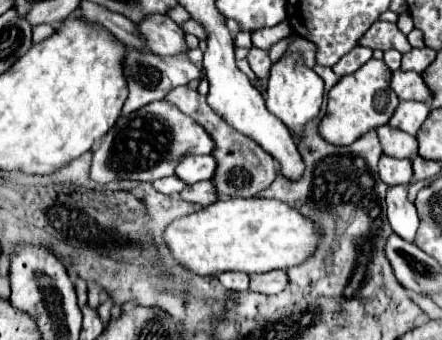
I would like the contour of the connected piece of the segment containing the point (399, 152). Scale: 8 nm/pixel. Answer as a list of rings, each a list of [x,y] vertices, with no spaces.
[[[391,125],[377,127],[377,135],[383,147],[383,153],[389,153],[391,157],[403,159],[417,155],[417,139],[409,133],[401,133],[401,129],[393,129]]]

